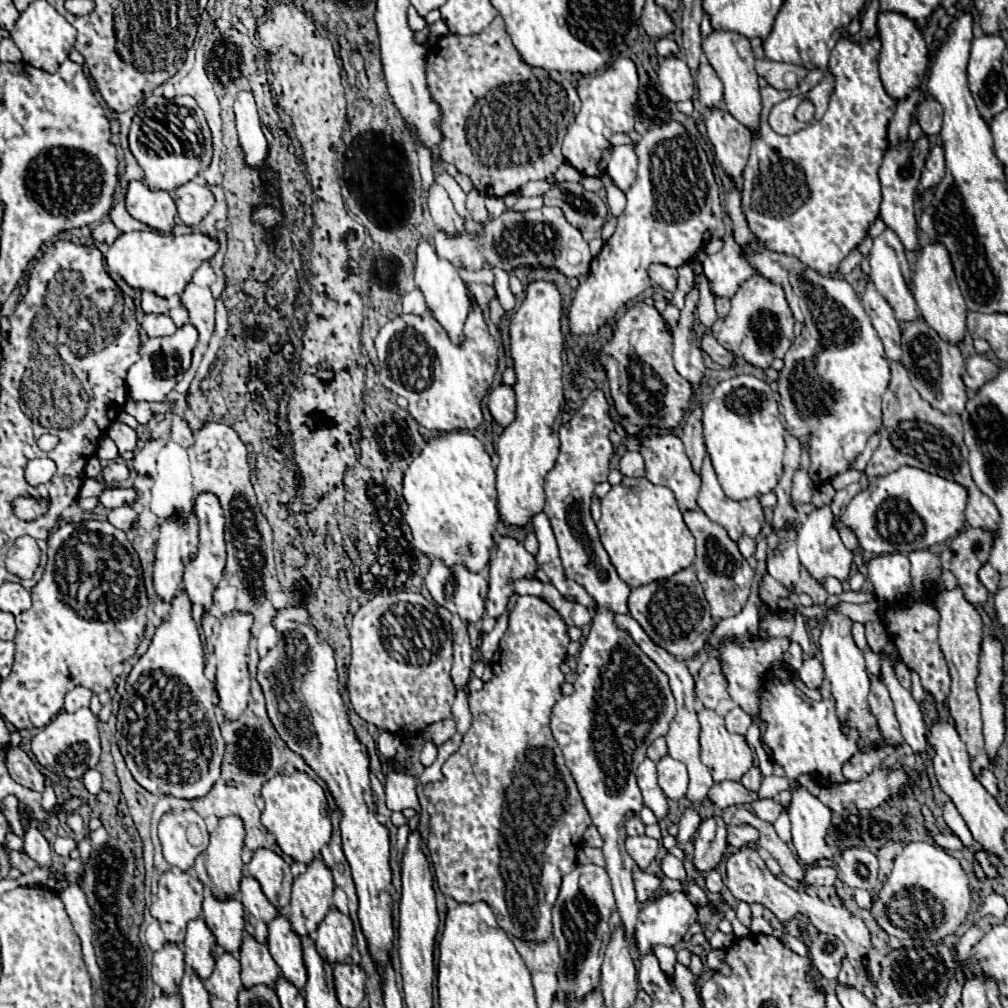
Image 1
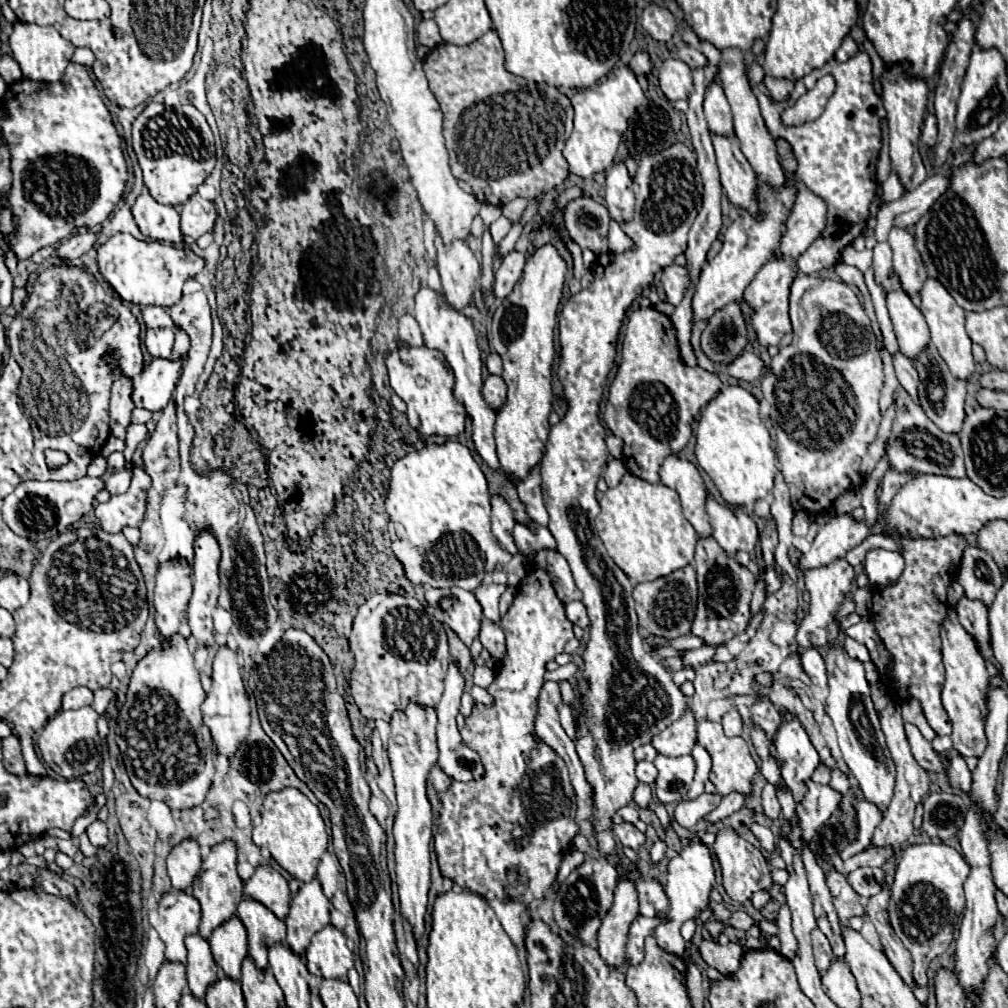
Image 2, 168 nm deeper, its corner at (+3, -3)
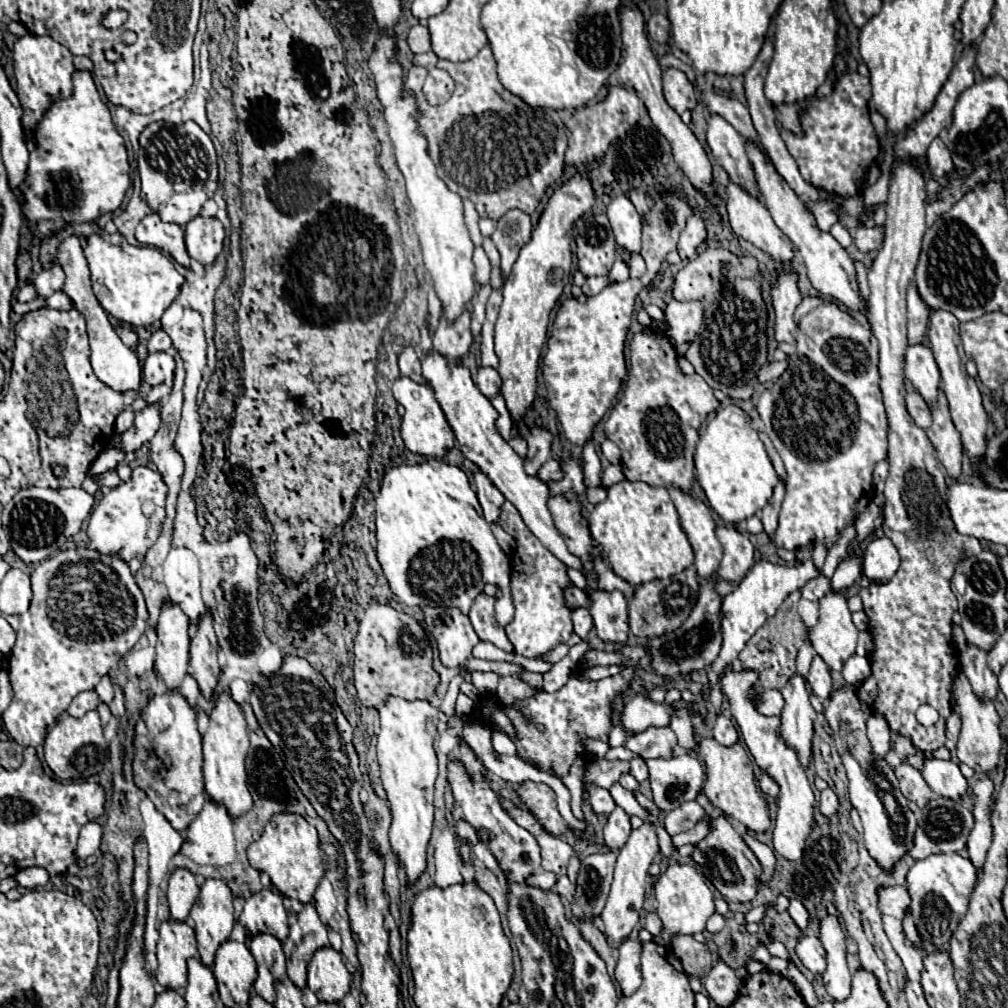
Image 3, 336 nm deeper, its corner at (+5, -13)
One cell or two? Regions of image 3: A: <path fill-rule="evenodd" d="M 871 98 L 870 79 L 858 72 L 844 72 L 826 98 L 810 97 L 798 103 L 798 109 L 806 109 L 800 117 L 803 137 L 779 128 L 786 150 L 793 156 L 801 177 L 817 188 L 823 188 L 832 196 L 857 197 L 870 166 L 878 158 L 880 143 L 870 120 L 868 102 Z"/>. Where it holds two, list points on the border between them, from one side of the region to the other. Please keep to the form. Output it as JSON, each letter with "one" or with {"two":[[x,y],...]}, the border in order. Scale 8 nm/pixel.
{"A":"one"}

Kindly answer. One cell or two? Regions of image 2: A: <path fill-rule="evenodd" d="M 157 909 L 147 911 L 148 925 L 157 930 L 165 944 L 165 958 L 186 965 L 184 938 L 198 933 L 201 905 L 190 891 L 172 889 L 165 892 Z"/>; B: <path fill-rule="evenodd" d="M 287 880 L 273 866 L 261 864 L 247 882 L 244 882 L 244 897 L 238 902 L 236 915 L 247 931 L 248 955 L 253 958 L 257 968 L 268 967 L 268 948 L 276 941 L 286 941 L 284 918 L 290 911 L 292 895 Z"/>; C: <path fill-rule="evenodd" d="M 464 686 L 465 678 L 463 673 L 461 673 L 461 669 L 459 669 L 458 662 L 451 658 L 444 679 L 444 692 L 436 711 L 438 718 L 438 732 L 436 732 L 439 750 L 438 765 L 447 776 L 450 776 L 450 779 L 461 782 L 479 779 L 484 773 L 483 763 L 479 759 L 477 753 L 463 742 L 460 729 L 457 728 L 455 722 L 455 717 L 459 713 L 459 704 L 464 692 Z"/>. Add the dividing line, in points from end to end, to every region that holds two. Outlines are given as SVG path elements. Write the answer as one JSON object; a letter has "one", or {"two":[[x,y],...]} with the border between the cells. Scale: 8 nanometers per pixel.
{"A":"one","B":{"two":[[244,897],[251,897],[260,901],[283,920]]},"C":"one"}

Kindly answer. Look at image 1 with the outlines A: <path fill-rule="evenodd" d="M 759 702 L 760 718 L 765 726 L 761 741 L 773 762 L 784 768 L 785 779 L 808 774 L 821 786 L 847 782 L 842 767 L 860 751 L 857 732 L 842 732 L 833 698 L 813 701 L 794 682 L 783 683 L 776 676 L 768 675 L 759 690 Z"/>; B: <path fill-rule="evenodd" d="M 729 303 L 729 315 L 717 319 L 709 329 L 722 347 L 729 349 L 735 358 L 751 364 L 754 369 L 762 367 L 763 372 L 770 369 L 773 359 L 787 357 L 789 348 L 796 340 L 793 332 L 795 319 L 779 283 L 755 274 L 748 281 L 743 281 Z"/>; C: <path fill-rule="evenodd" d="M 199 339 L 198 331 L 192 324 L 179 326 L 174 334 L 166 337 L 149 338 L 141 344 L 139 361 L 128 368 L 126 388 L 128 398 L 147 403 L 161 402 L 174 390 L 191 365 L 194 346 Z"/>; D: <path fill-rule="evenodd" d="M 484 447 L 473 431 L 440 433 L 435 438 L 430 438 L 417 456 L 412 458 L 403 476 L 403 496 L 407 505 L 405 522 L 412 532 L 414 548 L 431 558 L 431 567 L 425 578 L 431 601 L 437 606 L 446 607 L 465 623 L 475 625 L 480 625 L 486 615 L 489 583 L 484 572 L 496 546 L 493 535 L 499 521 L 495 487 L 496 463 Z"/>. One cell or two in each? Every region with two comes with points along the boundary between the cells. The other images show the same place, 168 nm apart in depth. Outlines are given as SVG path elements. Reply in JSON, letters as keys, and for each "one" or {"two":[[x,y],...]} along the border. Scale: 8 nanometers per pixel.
{"A":"one","B":"one","C":"one","D":{"two":[[431,558],[437,557],[448,567],[462,564],[473,572],[483,572]]}}

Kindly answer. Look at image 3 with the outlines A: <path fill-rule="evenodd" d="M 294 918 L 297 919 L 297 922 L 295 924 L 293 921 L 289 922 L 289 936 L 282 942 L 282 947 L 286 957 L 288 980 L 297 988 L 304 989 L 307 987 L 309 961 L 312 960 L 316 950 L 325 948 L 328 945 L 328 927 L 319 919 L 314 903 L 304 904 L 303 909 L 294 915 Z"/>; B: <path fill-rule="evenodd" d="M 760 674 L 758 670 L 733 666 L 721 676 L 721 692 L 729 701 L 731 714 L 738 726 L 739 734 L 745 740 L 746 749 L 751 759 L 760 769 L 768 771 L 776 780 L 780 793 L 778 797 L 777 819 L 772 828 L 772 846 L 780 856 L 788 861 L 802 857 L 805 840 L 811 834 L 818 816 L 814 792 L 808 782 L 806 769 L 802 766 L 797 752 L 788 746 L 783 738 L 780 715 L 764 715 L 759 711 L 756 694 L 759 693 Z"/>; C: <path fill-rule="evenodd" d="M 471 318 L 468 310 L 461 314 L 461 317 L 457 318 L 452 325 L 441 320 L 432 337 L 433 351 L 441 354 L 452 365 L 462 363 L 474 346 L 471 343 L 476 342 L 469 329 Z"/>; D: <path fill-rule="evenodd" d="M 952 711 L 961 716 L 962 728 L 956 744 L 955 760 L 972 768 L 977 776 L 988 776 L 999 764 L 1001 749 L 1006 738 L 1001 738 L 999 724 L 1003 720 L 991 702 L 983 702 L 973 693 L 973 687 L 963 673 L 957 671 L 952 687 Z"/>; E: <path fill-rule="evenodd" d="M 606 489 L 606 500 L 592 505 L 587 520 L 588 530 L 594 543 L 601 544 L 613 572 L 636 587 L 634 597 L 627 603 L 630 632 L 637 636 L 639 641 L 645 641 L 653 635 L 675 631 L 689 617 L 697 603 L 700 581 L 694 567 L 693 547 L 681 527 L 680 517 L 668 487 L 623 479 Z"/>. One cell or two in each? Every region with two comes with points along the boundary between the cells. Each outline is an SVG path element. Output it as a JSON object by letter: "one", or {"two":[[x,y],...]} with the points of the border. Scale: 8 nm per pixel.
{"A":"one","B":"one","C":"one","D":"one","E":{"two":[[693,565],[688,565],[669,577],[651,579],[635,586]]}}

